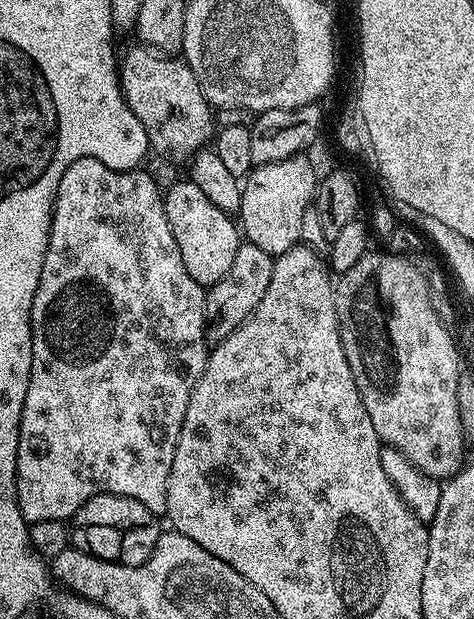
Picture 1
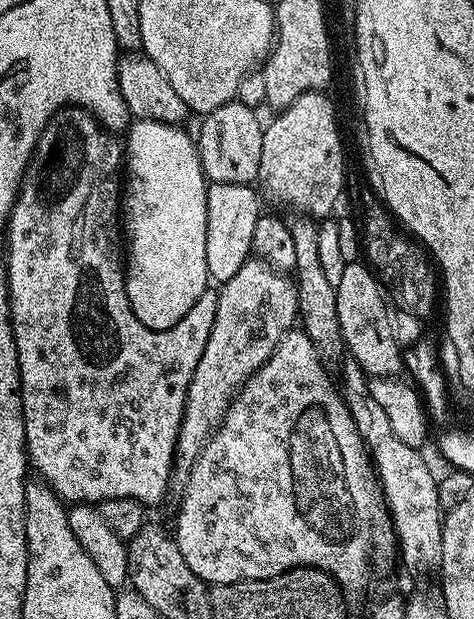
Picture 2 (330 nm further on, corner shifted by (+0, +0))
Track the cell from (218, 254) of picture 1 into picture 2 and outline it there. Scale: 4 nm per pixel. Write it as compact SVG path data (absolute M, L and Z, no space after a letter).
M209 183L206 194L206 266L213 281L234 278L253 255L254 226L262 215L252 184Z

